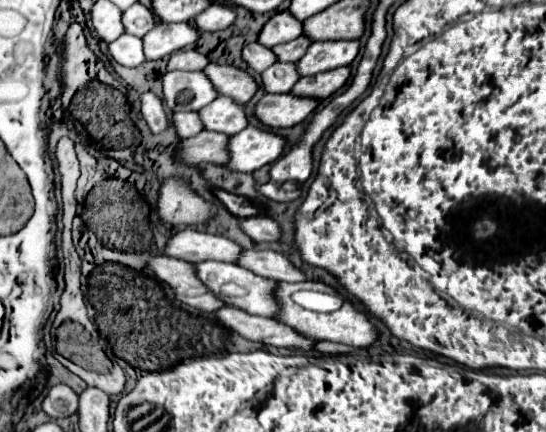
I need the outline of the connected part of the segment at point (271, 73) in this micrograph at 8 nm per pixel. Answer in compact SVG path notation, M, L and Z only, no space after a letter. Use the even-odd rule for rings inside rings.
M273 63L261 73L261 89L265 93L287 93L297 83L295 63Z

